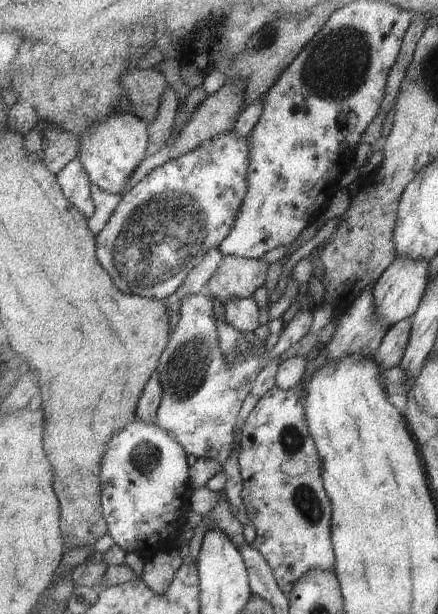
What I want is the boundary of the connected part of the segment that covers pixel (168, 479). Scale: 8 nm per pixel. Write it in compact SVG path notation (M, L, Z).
M135 418L132 423L127 425L124 429L118 432L117 435L114 435L114 438L110 440L110 443L107 445L106 454L102 460L102 508L105 512L106 521L110 526L109 534L114 539L114 542L121 546L123 550L127 552L133 552L134 550L143 550L149 546L149 540L157 540L159 543L161 540L163 542L171 542L171 540L177 541L177 532L185 526L187 522L187 514L190 511L190 502L193 490L190 487L189 480L189 464L187 464L187 453L186 449L183 448L182 444L179 444L179 441L173 436L173 434L164 429L162 426L159 426L155 423L148 423L139 418Z

